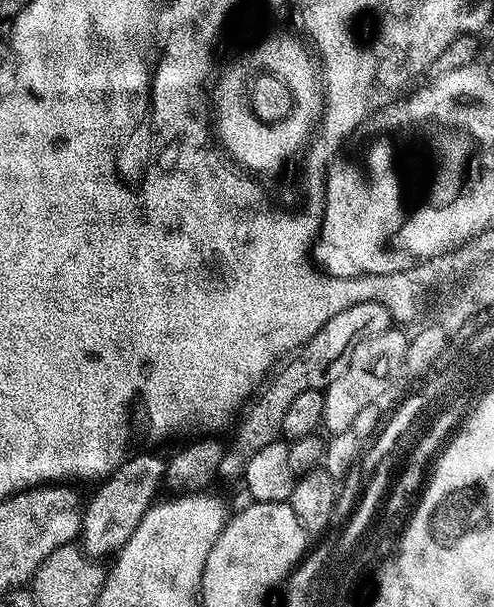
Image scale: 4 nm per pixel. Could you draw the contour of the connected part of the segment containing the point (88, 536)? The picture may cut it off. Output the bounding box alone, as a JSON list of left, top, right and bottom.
[80,451,167,559]

